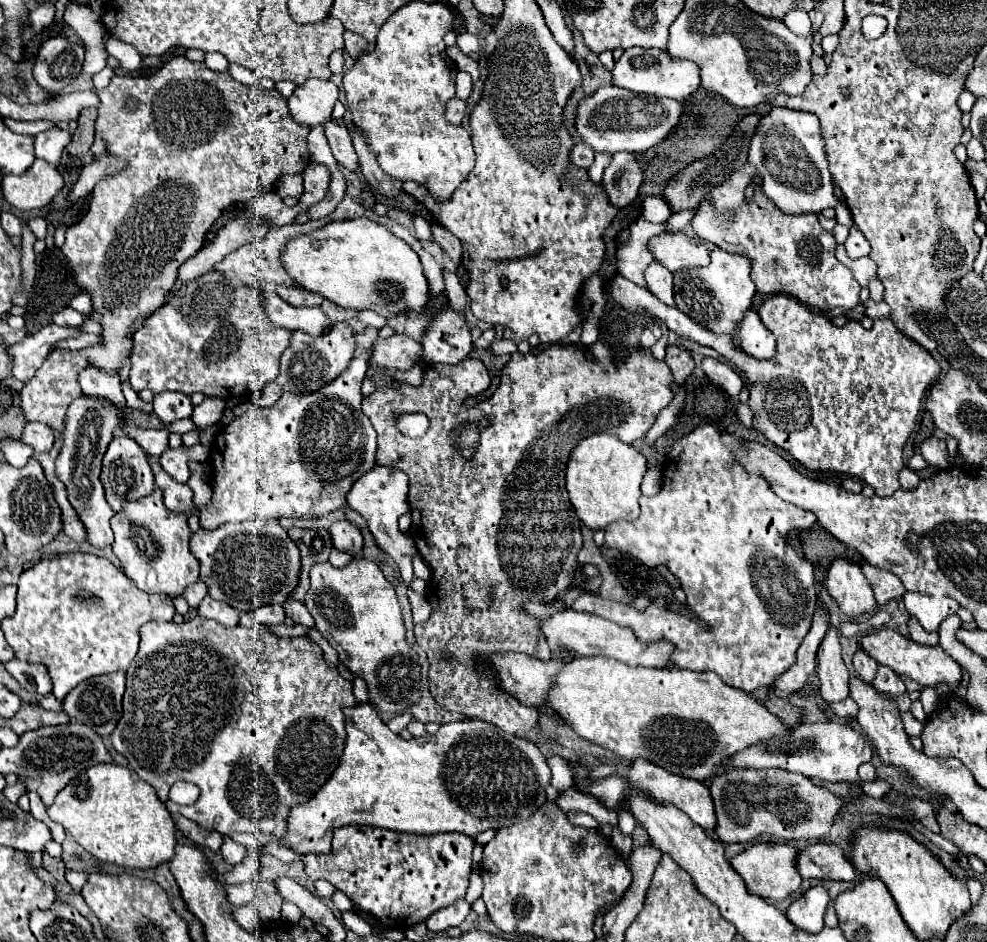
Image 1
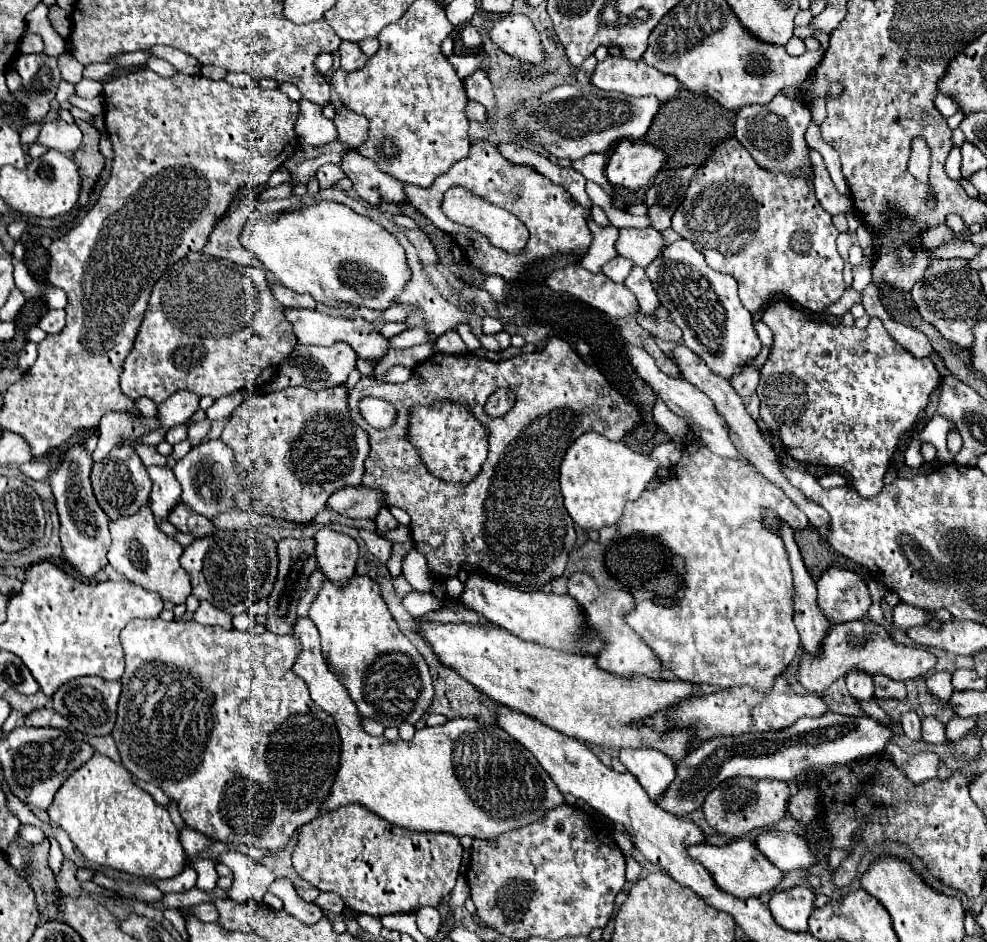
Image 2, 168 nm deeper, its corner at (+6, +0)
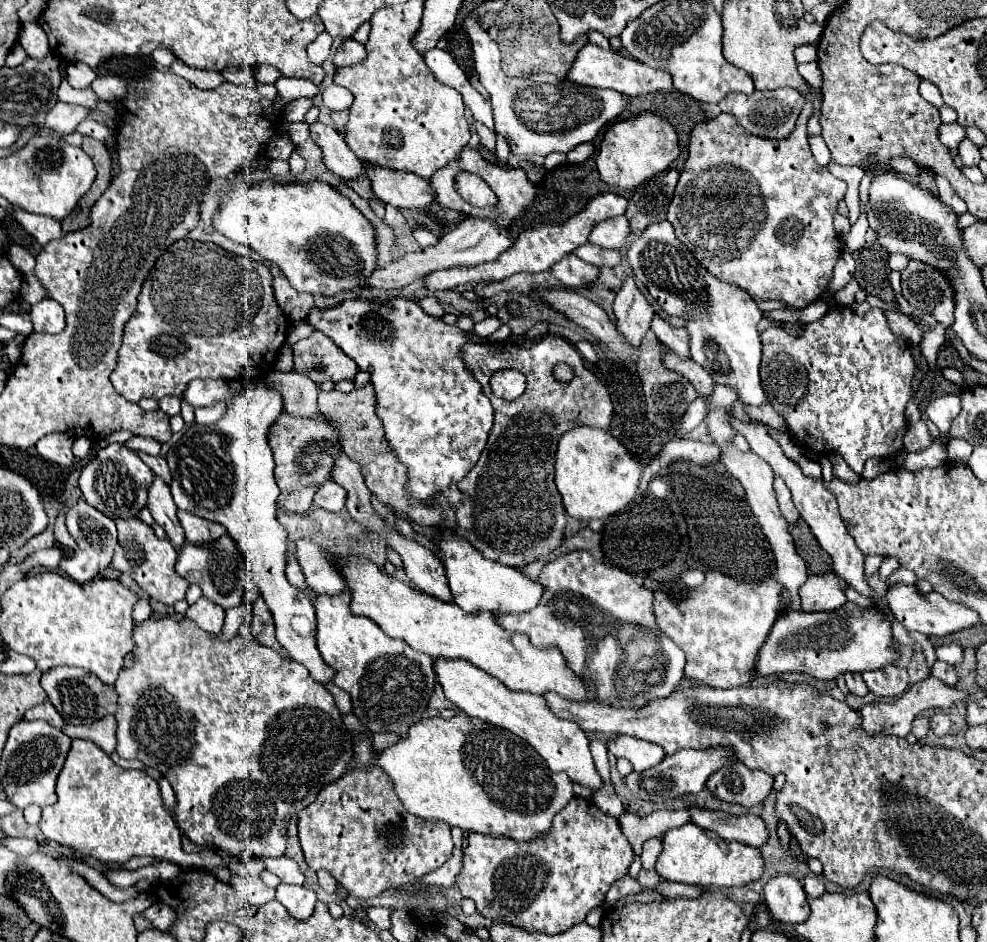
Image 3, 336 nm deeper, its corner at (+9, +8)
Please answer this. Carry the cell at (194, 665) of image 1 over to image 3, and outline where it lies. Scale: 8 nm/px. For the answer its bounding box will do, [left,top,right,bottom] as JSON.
[115,617,353,857]

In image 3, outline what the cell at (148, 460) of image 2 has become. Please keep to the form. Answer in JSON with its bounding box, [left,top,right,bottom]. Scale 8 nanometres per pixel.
[139,451,171,483]

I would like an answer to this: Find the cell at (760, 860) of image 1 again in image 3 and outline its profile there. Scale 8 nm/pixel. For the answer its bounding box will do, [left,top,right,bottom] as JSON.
[657,823,765,887]

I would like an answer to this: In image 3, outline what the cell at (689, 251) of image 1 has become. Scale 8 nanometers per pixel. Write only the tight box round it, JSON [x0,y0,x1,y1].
[589,215,631,249]

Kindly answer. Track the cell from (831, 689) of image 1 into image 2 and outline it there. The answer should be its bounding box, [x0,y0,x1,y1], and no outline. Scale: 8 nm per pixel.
[778,521,830,653]

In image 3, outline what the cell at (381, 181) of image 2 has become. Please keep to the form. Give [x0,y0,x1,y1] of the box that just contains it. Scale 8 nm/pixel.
[365,163,433,209]

